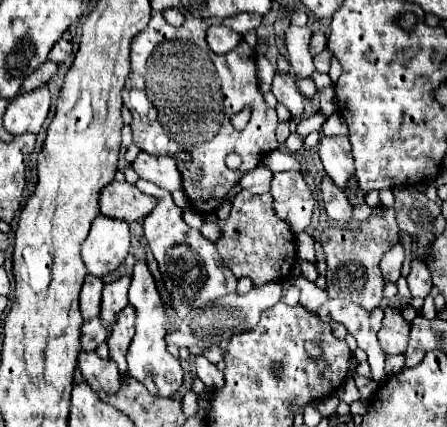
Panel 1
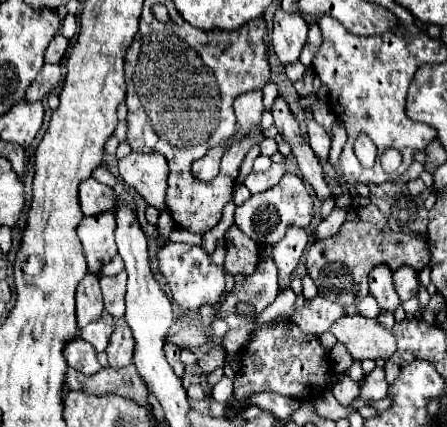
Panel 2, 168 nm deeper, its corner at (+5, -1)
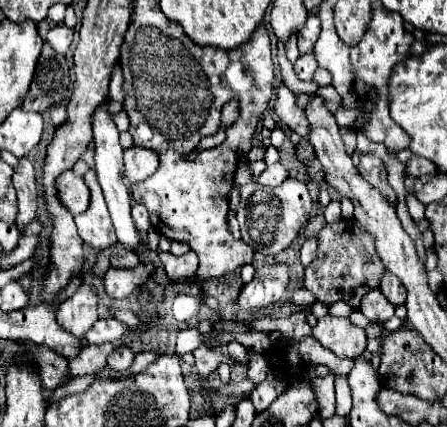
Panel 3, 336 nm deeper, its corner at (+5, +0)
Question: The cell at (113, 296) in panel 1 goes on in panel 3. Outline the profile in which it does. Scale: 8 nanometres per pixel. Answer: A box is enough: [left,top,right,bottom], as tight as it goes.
[103,263,153,301]

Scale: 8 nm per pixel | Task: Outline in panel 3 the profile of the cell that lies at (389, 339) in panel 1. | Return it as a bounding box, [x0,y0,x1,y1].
[313,315,367,359]

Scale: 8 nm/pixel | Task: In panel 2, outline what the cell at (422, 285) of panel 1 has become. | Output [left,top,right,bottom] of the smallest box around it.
[393,266,419,300]

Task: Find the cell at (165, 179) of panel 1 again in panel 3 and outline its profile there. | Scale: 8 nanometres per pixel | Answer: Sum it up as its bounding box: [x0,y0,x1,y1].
[123,147,159,183]

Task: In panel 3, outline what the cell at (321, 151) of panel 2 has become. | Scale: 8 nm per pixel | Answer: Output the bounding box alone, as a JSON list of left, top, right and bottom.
[273,85,311,137]

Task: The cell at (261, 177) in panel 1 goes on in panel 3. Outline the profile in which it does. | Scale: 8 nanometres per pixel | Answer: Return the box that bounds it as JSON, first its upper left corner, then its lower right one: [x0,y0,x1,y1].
[257,163,289,187]

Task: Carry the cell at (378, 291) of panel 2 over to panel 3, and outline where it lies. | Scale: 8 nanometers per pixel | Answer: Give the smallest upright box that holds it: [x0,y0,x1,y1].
[359,287,395,323]

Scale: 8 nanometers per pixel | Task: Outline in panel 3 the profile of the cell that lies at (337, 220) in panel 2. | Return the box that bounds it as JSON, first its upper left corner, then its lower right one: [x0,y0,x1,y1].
[301,237,317,267]

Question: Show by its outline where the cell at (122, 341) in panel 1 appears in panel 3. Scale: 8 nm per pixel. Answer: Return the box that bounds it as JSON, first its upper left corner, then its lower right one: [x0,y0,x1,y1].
[107,347,135,371]

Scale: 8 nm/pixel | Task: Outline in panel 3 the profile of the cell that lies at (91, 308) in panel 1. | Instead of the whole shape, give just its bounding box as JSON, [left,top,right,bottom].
[57,281,99,337]

